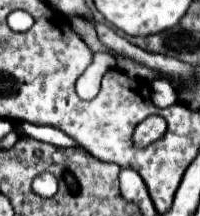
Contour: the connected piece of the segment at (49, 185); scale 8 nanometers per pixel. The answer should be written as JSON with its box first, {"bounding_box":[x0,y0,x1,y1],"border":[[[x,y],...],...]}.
{"bounding_box":[32,172,58,198],"border":[[[43,172],[33,180],[32,190],[43,198],[51,198],[58,191],[58,180],[51,173]]]}

